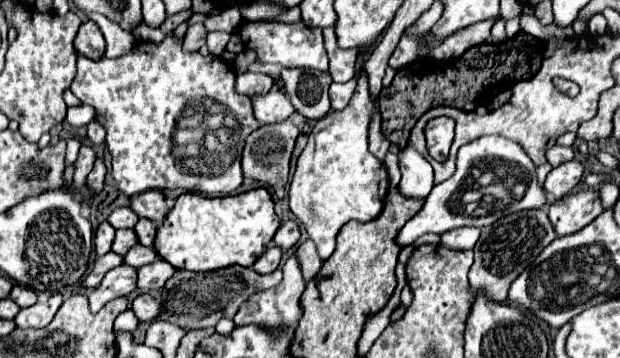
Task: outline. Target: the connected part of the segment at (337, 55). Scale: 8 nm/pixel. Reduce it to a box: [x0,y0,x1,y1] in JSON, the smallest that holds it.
[323,27,359,81]

